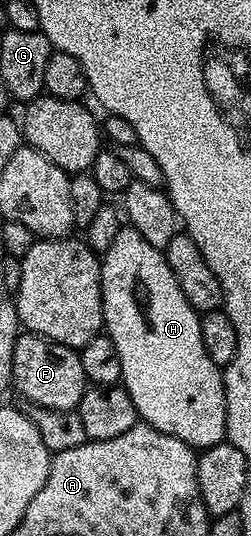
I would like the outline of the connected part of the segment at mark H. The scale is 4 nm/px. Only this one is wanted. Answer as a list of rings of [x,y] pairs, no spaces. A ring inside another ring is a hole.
[[[123,224],[120,225],[112,246],[101,256],[99,275],[101,276],[101,292],[103,293],[103,325],[106,334],[117,347],[117,356],[121,356],[121,372],[123,373],[121,385],[133,400],[133,408],[139,414],[140,419],[146,425],[157,428],[157,432],[177,436],[177,440],[194,446],[199,452],[224,441],[227,437],[227,409],[225,408],[223,370],[217,364],[213,364],[213,360],[209,360],[209,352],[205,352],[205,340],[201,340],[201,324],[199,323],[201,315],[189,304],[189,300],[185,300],[185,292],[181,292],[181,284],[177,284],[177,276],[173,276],[173,272],[169,268],[166,253],[153,244],[149,244],[149,240],[145,240],[145,236],[141,236],[141,232],[134,230],[130,224]]]

